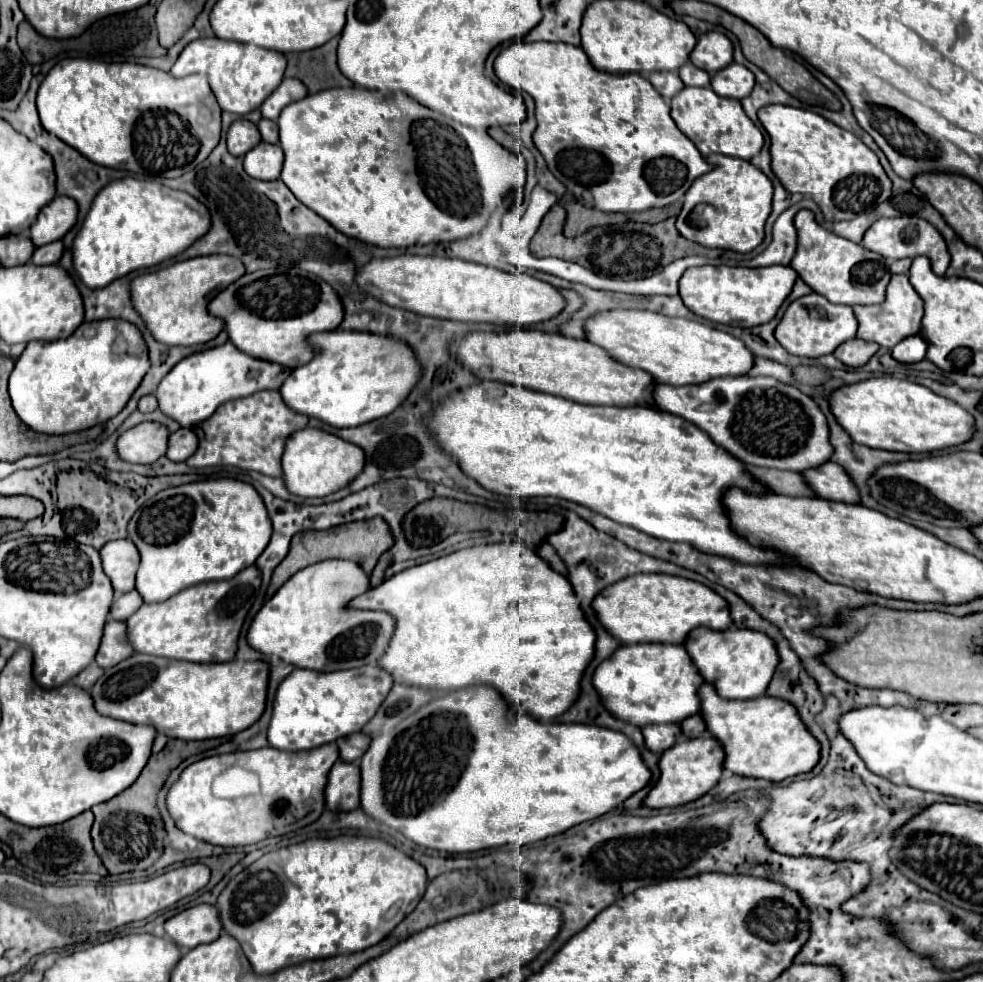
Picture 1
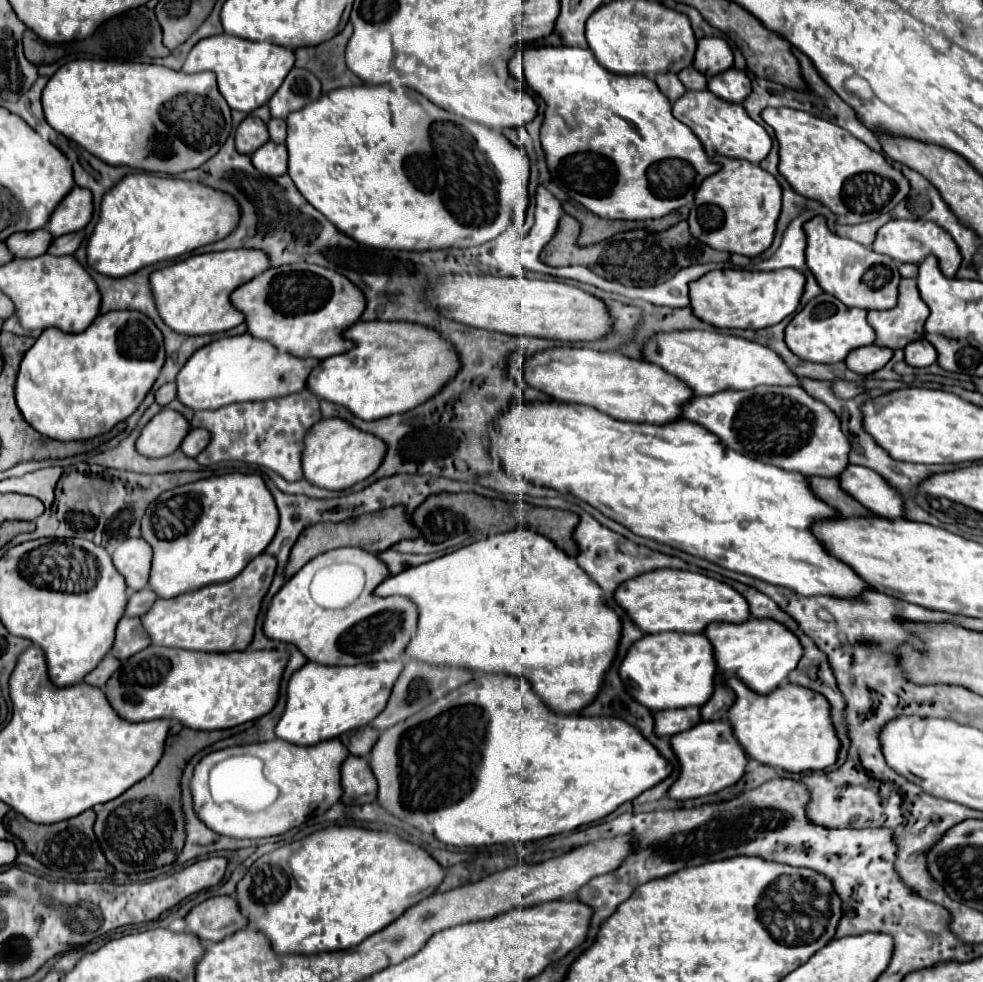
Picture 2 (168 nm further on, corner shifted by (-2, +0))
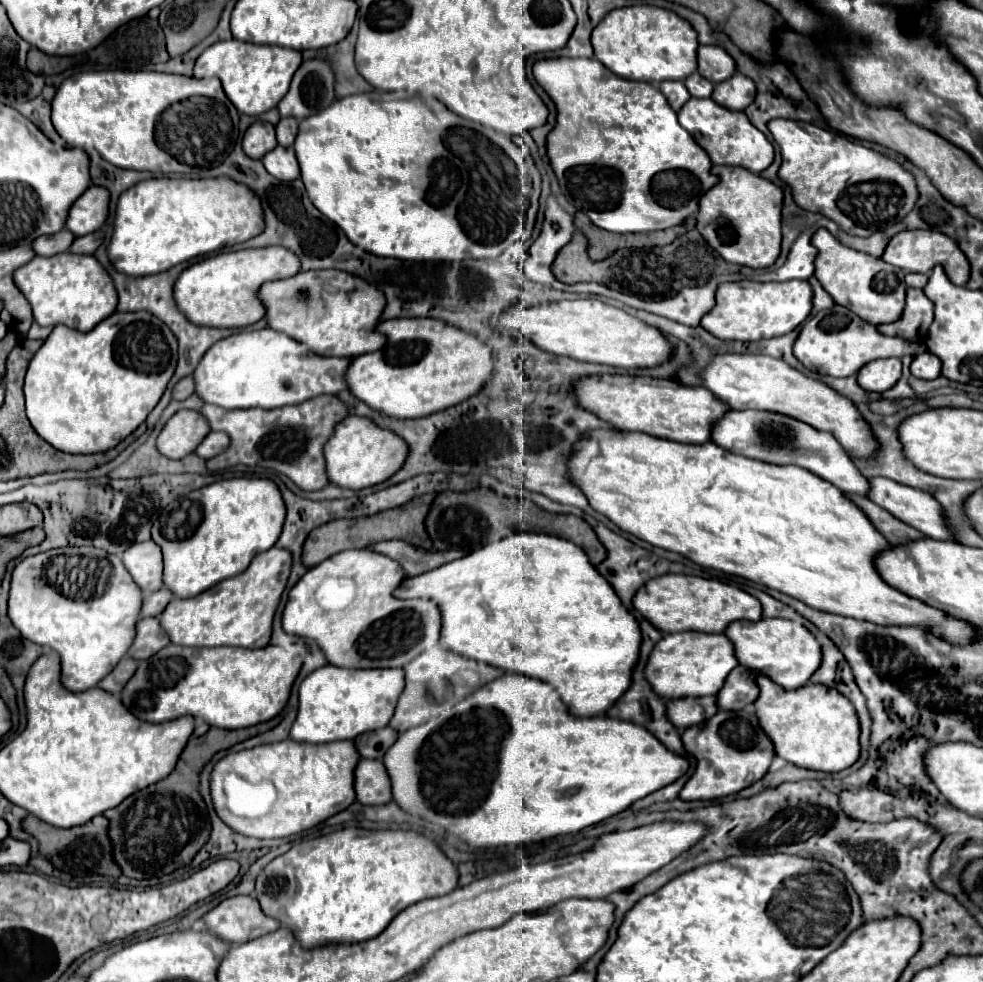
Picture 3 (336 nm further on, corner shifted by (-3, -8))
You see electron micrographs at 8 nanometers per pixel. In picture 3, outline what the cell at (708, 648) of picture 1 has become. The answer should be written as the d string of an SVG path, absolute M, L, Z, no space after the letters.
M762 618L758 622L738 620L726 628L726 636L734 642L736 656L742 666L766 674L786 690L808 684L810 676L822 662L822 646L814 638L814 634L802 624L784 618Z

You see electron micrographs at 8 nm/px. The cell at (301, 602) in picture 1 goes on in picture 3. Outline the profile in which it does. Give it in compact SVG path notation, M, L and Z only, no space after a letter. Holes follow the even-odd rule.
M368 548L338 552L318 566L310 568L288 594L288 604L282 614L282 624L288 634L314 640L328 662L342 668L402 668L422 650L440 642L442 616L434 602L398 600L394 590L406 578L402 566ZM324 578L350 578L356 582L354 602L344 610L324 610L316 604L316 588Z

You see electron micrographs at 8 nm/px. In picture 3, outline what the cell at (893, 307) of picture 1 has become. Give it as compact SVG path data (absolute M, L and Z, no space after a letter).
M908 288L906 292L906 308L900 320L892 324L882 324L878 330L888 336L900 336L912 342L924 342L928 336L928 328L934 318L934 306L926 298L926 294L918 288Z

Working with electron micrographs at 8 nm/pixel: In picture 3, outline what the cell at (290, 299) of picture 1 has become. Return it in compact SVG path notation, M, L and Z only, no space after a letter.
M340 270L298 272L292 278L266 282L260 288L260 300L266 304L270 328L286 332L318 356L356 358L386 344L386 336L376 332L386 296L358 276Z

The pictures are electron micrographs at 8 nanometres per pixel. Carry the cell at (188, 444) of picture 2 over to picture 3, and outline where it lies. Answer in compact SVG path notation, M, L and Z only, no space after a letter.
M210 432L204 442L196 448L196 454L204 460L210 460L214 456L218 456L222 450L226 450L226 446L230 444L230 436L222 434L222 432Z

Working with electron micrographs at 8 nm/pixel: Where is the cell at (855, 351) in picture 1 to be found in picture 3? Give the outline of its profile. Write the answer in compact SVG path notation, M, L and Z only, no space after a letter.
M898 358L874 360L866 364L858 374L858 384L866 392L884 392L890 390L902 376L902 364Z

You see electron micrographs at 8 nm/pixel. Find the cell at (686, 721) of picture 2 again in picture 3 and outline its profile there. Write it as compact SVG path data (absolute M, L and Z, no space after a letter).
M716 696L710 698L678 698L678 702L666 702L668 718L680 730L690 728L694 724L710 720L718 712Z

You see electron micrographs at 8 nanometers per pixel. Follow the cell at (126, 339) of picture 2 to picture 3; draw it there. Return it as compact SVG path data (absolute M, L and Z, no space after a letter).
M114 312L88 334L56 326L28 366L24 384L28 420L56 450L106 452L148 418L176 362L178 342L172 330L150 312Z

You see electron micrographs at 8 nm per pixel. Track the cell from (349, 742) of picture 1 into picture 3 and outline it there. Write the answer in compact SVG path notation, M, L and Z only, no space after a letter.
M386 726L382 730L360 734L354 742L362 758L382 758L382 754L386 754L386 750L396 742L396 738L398 738L398 732Z

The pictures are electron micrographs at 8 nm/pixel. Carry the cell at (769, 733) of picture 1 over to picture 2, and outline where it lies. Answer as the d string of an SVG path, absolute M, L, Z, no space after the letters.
M725 676L725 686L735 692L735 702L727 712L727 722L733 726L749 760L787 772L823 770L835 764L839 738L829 722L829 702L821 694L785 682L771 694L759 696L741 686L735 676Z

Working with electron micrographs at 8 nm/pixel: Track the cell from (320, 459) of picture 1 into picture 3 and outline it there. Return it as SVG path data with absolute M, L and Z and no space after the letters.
M348 416L338 426L334 436L324 446L326 470L332 484L350 490L362 490L388 480L406 462L406 444L392 430L376 426L370 418Z

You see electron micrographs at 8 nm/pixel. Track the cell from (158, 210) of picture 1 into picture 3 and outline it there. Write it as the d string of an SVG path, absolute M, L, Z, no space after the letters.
M150 178L120 196L108 256L118 272L158 274L190 258L246 242L262 230L262 202L248 186L232 178Z

